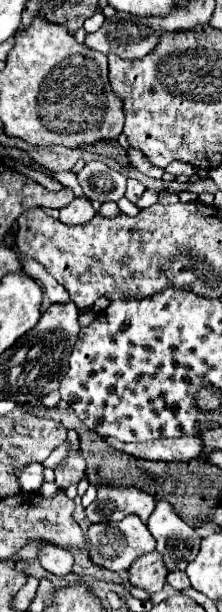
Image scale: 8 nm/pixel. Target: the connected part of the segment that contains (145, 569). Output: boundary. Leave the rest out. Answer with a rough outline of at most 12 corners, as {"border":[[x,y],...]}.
{"border":[[158,550],[130,568],[130,584],[160,592],[168,570]]}

